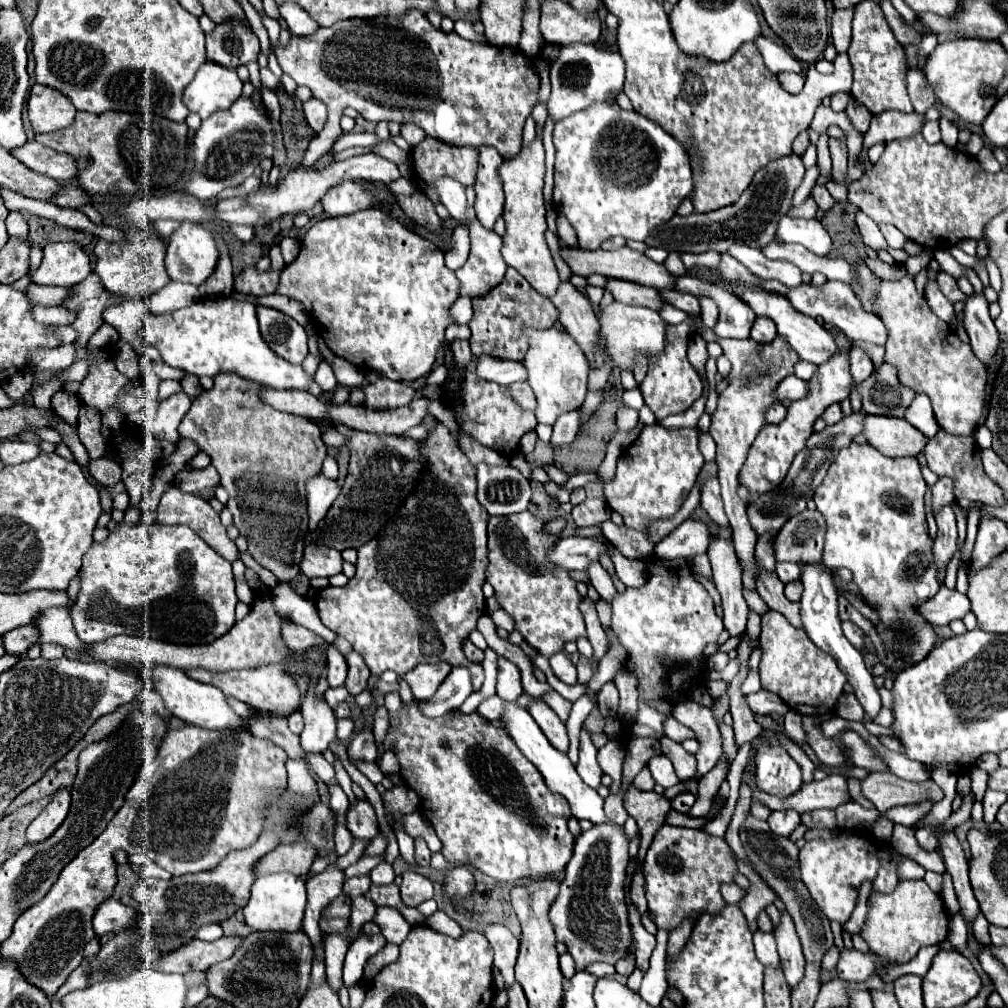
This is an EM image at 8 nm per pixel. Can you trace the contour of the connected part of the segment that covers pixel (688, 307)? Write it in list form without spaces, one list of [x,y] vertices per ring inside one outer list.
[[[672,289],[660,290],[662,298],[673,306],[687,312],[688,314],[700,319],[700,304],[699,299],[691,294],[678,292]]]

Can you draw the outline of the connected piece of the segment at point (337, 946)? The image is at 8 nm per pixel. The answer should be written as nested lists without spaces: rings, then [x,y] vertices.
[[[328,934],[324,938],[324,944],[326,944],[326,978],[338,992],[338,988],[342,986],[342,964],[350,942],[340,934]]]

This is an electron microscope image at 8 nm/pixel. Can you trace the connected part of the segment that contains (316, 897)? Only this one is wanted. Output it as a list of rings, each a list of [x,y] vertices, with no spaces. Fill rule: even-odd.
[[[330,864],[324,872],[312,876],[306,882],[308,906],[306,906],[302,928],[308,934],[308,938],[314,942],[314,950],[318,948],[318,944],[322,940],[322,930],[318,926],[320,912],[326,904],[330,904],[342,892],[342,884],[344,884],[344,872],[340,872],[334,864]],[[330,868],[334,868],[334,870],[330,870]]]

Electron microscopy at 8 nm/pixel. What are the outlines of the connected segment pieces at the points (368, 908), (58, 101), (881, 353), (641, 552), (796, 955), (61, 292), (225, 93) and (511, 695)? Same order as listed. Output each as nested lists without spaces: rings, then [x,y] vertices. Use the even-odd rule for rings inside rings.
[[[364,896],[352,899],[351,908],[349,928],[352,933],[359,932],[363,924],[372,921],[377,911],[377,907],[373,902]]]
[[[34,84],[28,98],[28,118],[34,134],[68,128],[74,122],[76,108],[58,90]]]
[[[852,342],[852,344],[854,344],[854,346],[860,346],[860,348],[864,348],[864,350],[868,350],[868,354],[870,354],[870,358],[872,358],[874,366],[880,366],[880,364],[884,362],[885,356],[884,346],[864,346],[862,342]]]
[[[610,520],[602,522],[600,528],[602,528],[602,534],[604,534],[626,558],[630,558],[630,560],[634,560],[634,558],[642,560],[642,558],[646,558],[648,554],[654,552],[652,542],[650,542],[648,538],[644,538],[644,534],[640,534],[638,530],[628,530],[626,526],[616,526],[616,524],[612,524]]]
[[[788,910],[780,912],[780,924],[774,930],[774,938],[778,944],[778,954],[782,960],[786,982],[794,986],[804,976],[804,954],[802,954],[802,944],[794,930],[794,922]]]
[[[32,282],[26,288],[24,296],[28,298],[28,302],[32,306],[56,306],[68,296],[68,290],[66,288],[56,288],[56,286],[38,286],[38,284]]]
[[[204,62],[194,80],[184,88],[184,104],[202,120],[212,116],[218,108],[232,106],[242,94],[242,80],[234,68],[216,62]]]
[[[498,658],[498,684],[496,694],[504,700],[516,700],[522,694],[522,682],[520,682],[520,670],[516,664],[512,664],[508,658]]]

